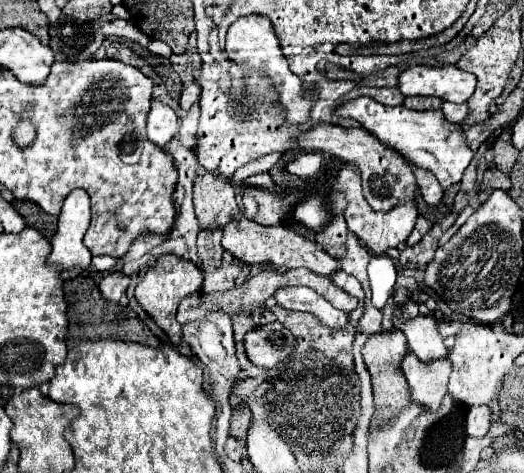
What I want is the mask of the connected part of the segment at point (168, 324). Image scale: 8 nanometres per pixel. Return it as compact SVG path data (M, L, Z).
M163 255L157 261L157 265L151 267L135 287L135 299L155 319L155 323L169 335L173 345L179 345L179 323L175 319L177 307L183 297L189 297L195 291L199 291L201 283L203 283L203 273L193 261L187 261L177 255Z

